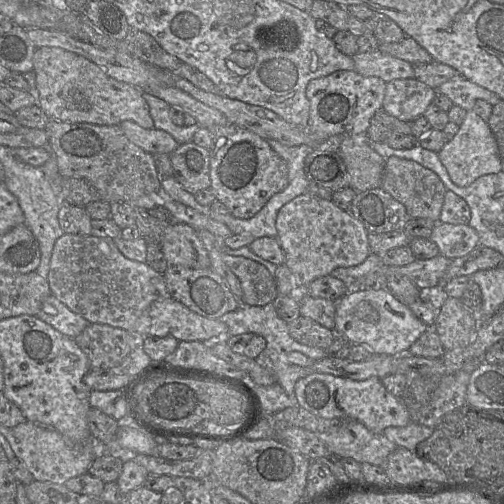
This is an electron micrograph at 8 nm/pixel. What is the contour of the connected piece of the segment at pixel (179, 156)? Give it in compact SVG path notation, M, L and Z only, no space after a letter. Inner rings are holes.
M193 141L179 145L171 154L173 177L191 194L211 186L210 151Z

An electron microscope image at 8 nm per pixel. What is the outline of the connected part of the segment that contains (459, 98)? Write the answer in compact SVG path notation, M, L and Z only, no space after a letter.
M457 76L441 84L437 91L446 95L453 104L460 106L467 112L472 110L477 100L484 100L492 106L501 100L495 93L462 76Z

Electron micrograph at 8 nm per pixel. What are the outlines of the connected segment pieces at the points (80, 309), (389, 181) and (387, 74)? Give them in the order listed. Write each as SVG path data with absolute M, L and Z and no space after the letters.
M64 234L60 237L54 245L47 280L51 294L73 313L89 323L109 325L127 331L135 331L136 321L153 302L170 297L162 274L146 263L126 258L111 238L93 235Z
M390 156L384 162L381 187L405 206L410 218L425 218L440 222L439 218L447 189L432 170L413 160Z
M377 49L373 52L351 56L354 70L362 76L374 76L388 83L396 79L414 78L414 66L409 62L390 56Z

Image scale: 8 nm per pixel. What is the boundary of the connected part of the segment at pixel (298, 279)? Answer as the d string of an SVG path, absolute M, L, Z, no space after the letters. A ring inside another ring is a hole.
M310 193L299 195L280 208L276 217L277 241L290 269L295 292L305 293L316 278L327 276L337 268L357 266L369 256L369 233L350 212Z

